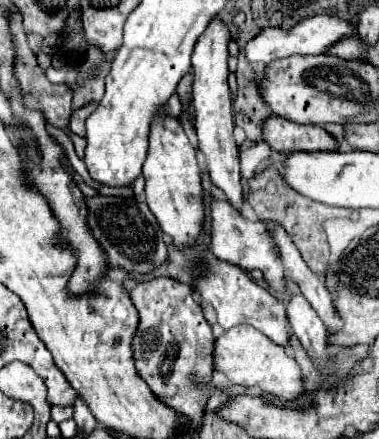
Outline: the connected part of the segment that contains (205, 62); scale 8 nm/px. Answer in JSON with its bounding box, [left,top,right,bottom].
[193,18,245,212]

